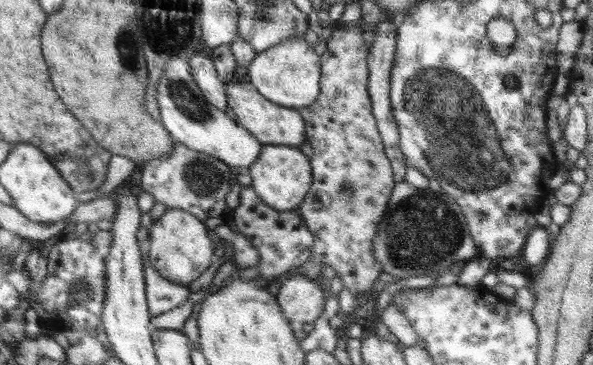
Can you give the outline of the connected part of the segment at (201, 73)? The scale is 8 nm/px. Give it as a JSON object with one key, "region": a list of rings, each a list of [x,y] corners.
{"region":[[[196,51],[190,55],[189,70],[204,97],[222,113],[227,108],[226,84],[218,79],[212,58]]]}

